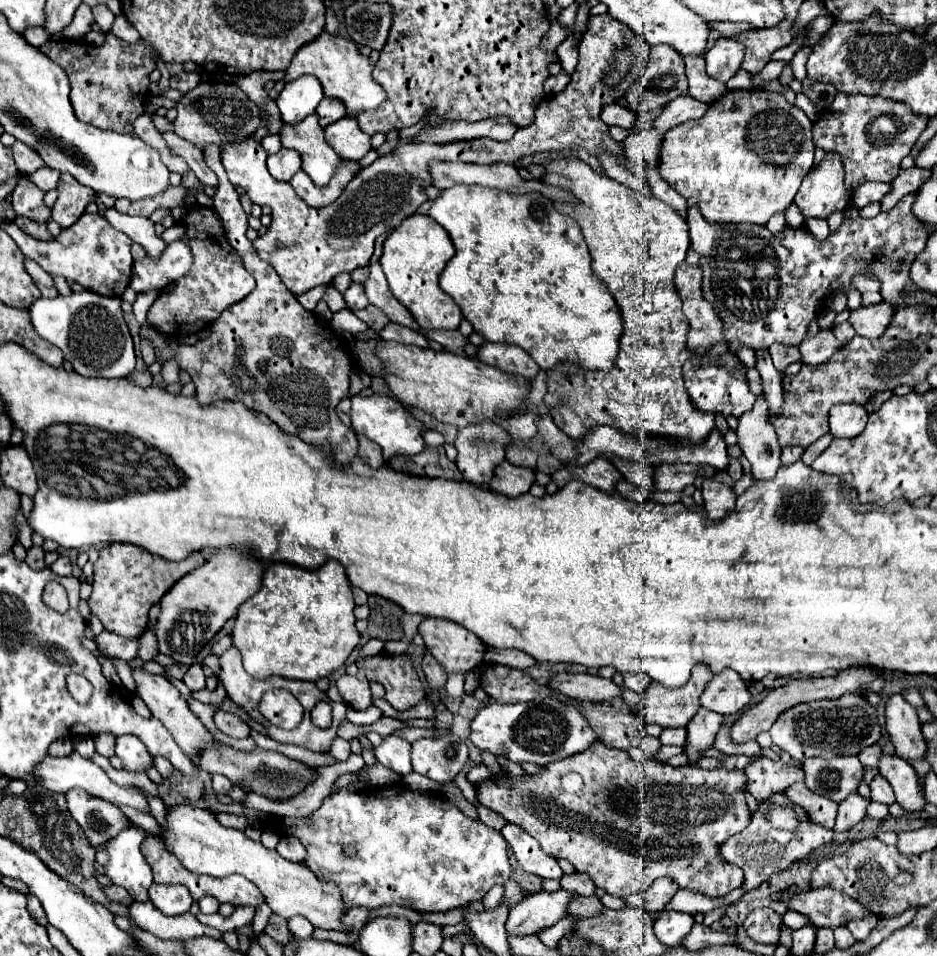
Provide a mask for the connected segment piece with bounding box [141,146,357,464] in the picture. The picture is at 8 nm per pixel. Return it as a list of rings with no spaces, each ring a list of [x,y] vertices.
[[[207,146],[203,150],[205,164],[219,178],[213,196],[215,212],[223,220],[231,246],[239,252],[245,270],[255,278],[257,286],[241,302],[223,310],[223,314],[211,322],[211,334],[197,340],[193,346],[167,346],[169,338],[149,324],[141,328],[141,338],[155,344],[157,360],[165,362],[177,358],[179,368],[191,374],[201,404],[215,400],[243,402],[247,408],[267,414],[285,432],[329,450],[339,464],[349,464],[353,456],[357,456],[357,438],[353,430],[341,424],[335,406],[349,396],[353,358],[343,350],[343,342],[331,328],[325,328],[313,312],[305,310],[295,296],[287,294],[287,288],[271,264],[261,260],[251,246],[253,242],[245,236],[249,228],[247,214],[243,212],[239,196],[223,170],[219,154],[221,150],[217,146]]]

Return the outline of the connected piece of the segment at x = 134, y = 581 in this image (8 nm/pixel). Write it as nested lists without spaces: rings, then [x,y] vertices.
[[[107,544],[99,550],[99,558],[95,566],[93,592],[87,598],[91,614],[95,614],[103,630],[113,632],[123,638],[139,638],[147,630],[147,614],[153,604],[161,600],[161,596],[185,574],[205,564],[205,556],[201,552],[191,554],[181,562],[163,560],[159,556],[147,554],[147,550],[133,544]]]

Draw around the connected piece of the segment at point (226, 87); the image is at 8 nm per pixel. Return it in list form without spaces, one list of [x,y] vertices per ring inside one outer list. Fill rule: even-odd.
[[[201,82],[197,88],[189,90],[183,100],[177,102],[177,120],[175,124],[175,134],[193,142],[195,146],[199,146],[201,150],[207,144],[217,144],[223,146],[227,142],[233,140],[243,140],[247,136],[251,136],[263,122],[267,122],[271,134],[277,134],[281,128],[281,114],[279,108],[275,104],[275,100],[267,100],[265,104],[267,110],[267,118],[263,120],[261,110],[245,96],[245,92],[237,86],[237,84],[211,84],[211,82]],[[233,130],[235,130],[235,138],[233,138]]]

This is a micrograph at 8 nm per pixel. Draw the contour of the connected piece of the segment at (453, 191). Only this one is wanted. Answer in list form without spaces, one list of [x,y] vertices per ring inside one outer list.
[[[453,186],[433,202],[429,216],[451,236],[455,256],[441,272],[439,286],[455,300],[461,314],[487,342],[503,342],[523,348],[541,370],[569,362],[585,370],[611,370],[619,352],[621,318],[611,294],[591,274],[591,256],[579,224],[565,218],[553,206],[543,208],[533,200],[537,194],[513,196],[483,186]]]

